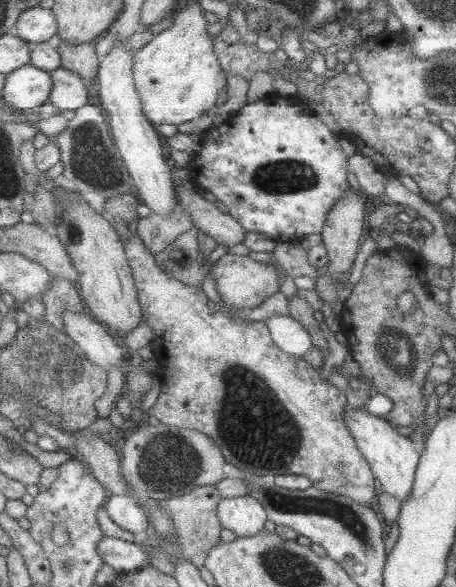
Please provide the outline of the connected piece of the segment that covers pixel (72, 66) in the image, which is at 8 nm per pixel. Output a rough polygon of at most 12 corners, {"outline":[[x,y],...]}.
{"outline":[[95,43],[75,46],[56,46],[62,66],[86,81],[97,76]]}

